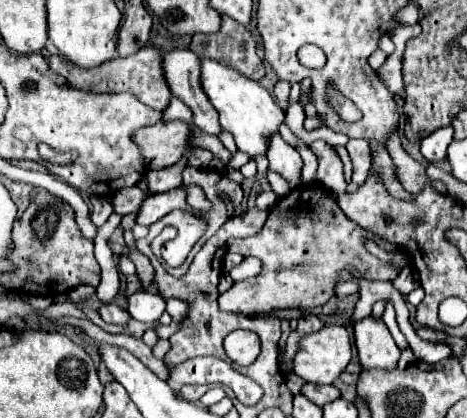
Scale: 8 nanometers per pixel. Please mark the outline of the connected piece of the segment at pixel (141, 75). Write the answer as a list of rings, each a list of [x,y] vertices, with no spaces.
[[[147,44],[141,48],[137,54],[131,54],[129,58],[113,58],[109,62],[103,62],[95,68],[81,68],[69,62],[65,56],[51,56],[49,66],[53,72],[65,76],[75,88],[79,90],[91,90],[91,92],[105,92],[105,94],[115,94],[115,92],[133,92],[141,102],[155,110],[165,110],[169,106],[169,100],[173,98],[171,88],[165,80],[163,74],[163,52],[157,50],[155,46]]]

